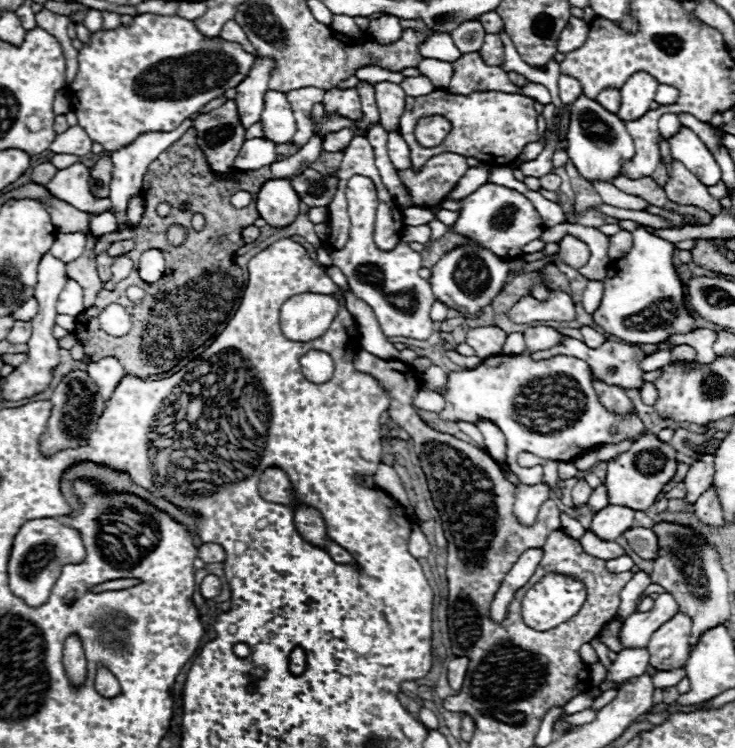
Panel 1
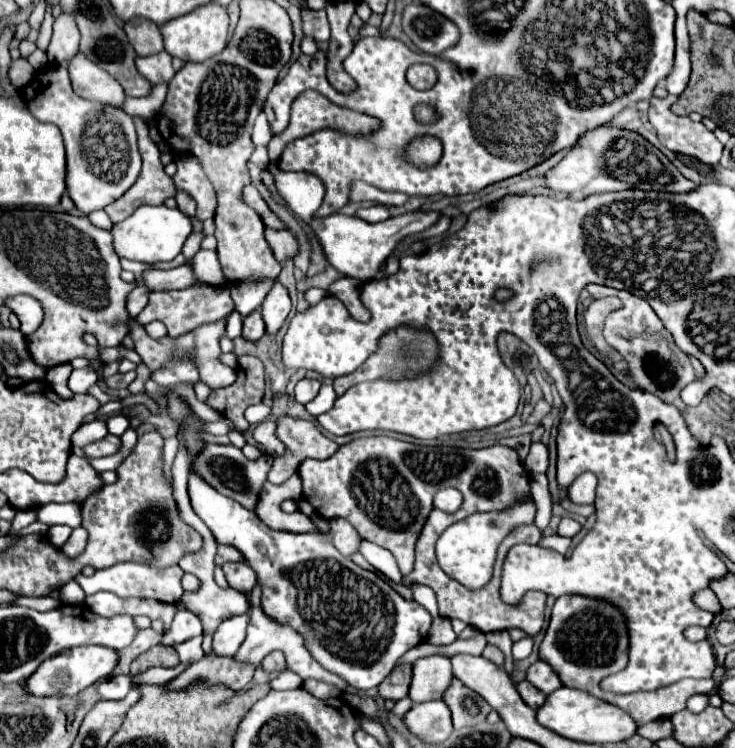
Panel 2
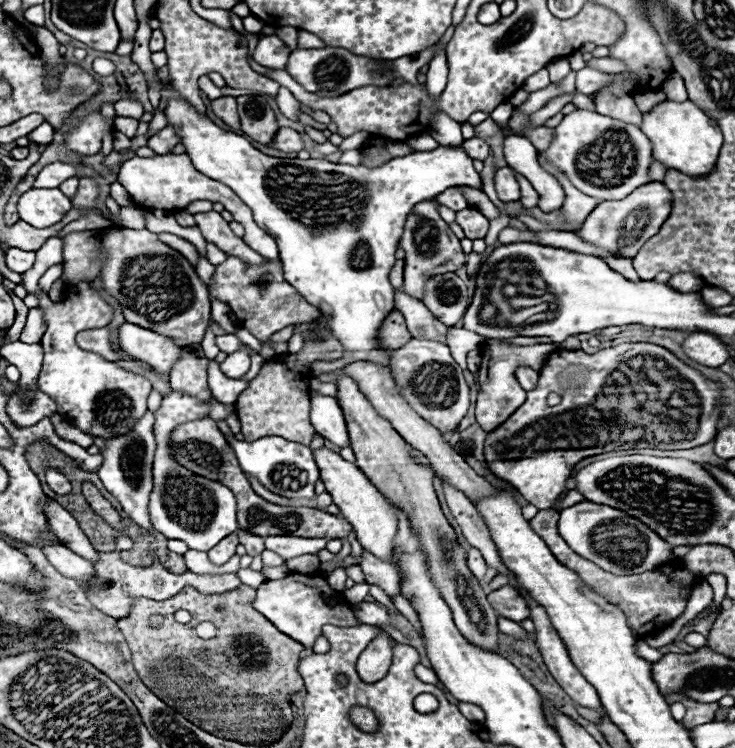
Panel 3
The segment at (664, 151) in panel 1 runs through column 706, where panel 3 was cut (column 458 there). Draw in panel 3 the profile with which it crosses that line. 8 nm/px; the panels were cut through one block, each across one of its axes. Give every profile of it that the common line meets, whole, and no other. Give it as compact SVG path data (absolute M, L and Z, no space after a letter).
M457 186L454 188L449 188L436 197L436 200L441 205L444 205L454 212L460 212L464 208L468 207L468 203L465 198L462 198L457 191L461 191L461 187Z

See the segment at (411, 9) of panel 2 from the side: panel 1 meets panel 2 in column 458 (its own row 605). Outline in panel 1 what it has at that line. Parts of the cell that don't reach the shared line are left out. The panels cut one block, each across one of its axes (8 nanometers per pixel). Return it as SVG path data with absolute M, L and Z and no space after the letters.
M38 518L26 522L14 538L8 576L10 576L10 590L24 598L26 604L40 606L48 600L52 586L56 584L62 566L84 562L86 548L80 538L80 532L60 524L56 518Z

